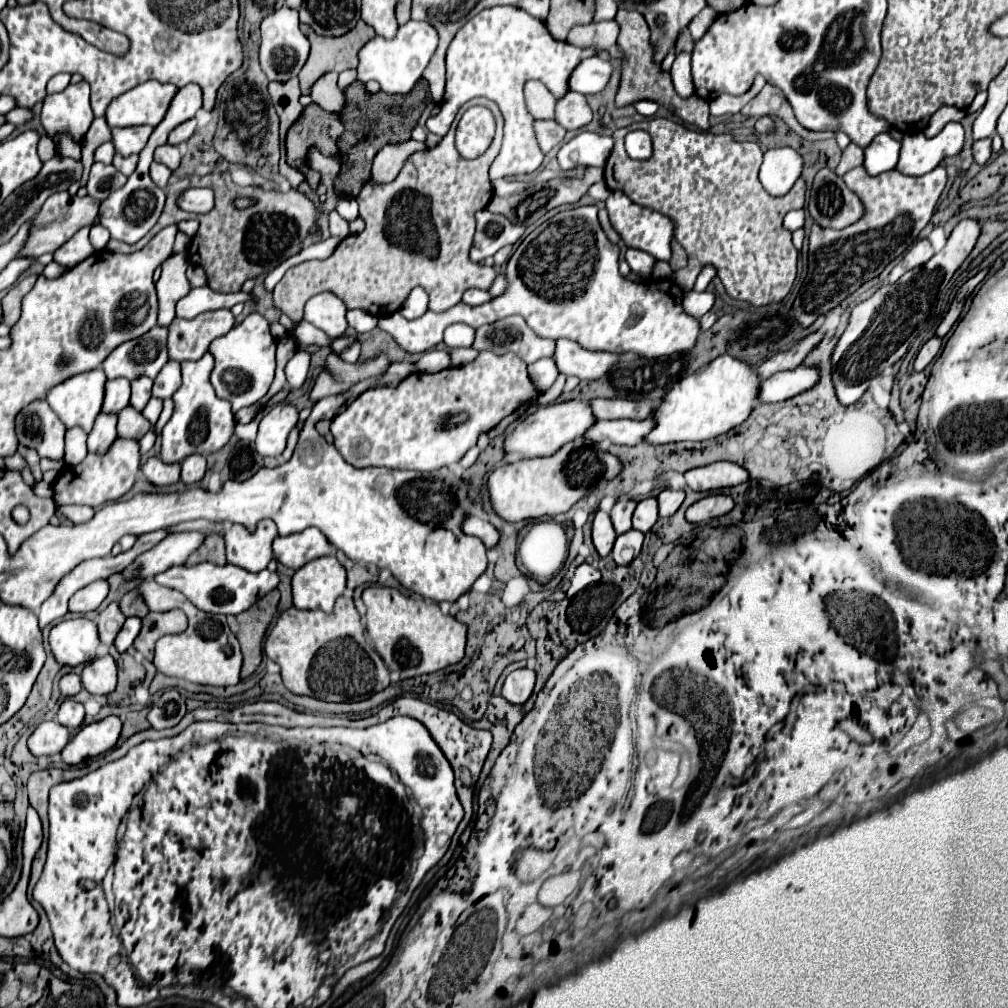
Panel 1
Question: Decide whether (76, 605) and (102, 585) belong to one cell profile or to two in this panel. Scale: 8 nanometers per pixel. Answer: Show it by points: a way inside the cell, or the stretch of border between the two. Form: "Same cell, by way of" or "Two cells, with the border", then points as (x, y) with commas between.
Same cell, by way of (89, 599)

